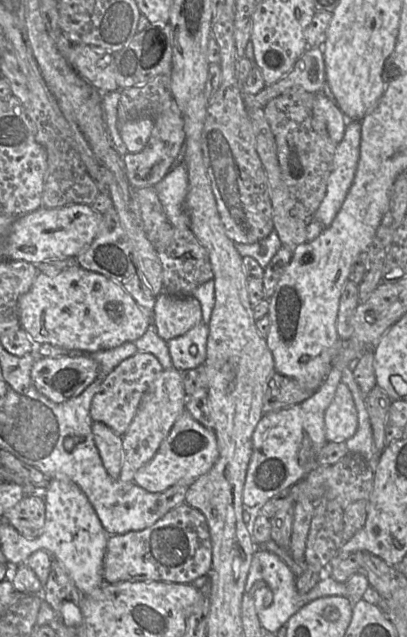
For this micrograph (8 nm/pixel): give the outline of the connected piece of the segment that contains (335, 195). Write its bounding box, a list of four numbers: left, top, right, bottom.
[307,121,361,240]

